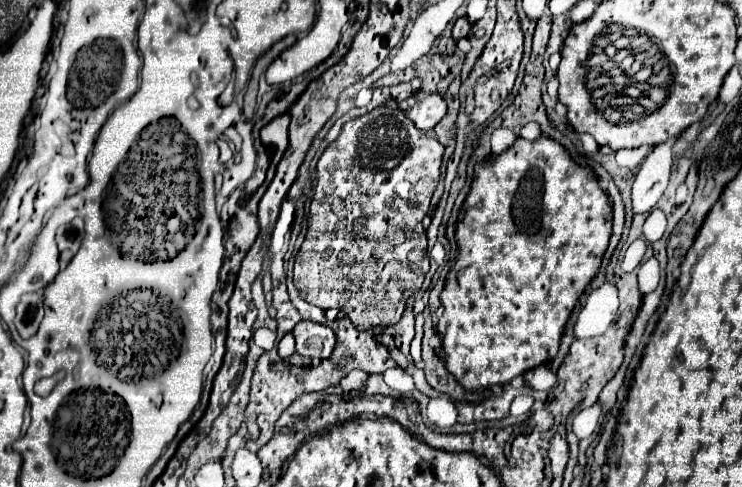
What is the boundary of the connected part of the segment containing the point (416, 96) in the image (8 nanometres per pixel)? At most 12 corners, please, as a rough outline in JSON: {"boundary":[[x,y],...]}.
{"boundary":[[417,91],[399,109],[431,131],[447,113],[437,93]]}

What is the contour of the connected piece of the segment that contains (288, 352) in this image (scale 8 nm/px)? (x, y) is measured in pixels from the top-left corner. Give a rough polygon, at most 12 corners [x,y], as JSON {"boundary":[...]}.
{"boundary":[[291,333],[279,341],[277,351],[281,359],[295,353]]}

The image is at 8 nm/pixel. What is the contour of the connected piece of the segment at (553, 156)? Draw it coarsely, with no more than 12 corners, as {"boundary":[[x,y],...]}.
{"boundary":[[551,137],[475,167],[441,291],[465,389],[549,363],[611,205]]}

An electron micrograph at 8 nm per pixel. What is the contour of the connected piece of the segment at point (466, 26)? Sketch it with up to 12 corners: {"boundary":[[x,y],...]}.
{"boundary":[[459,17],[453,25],[453,39],[459,41],[471,31],[467,17]]}

